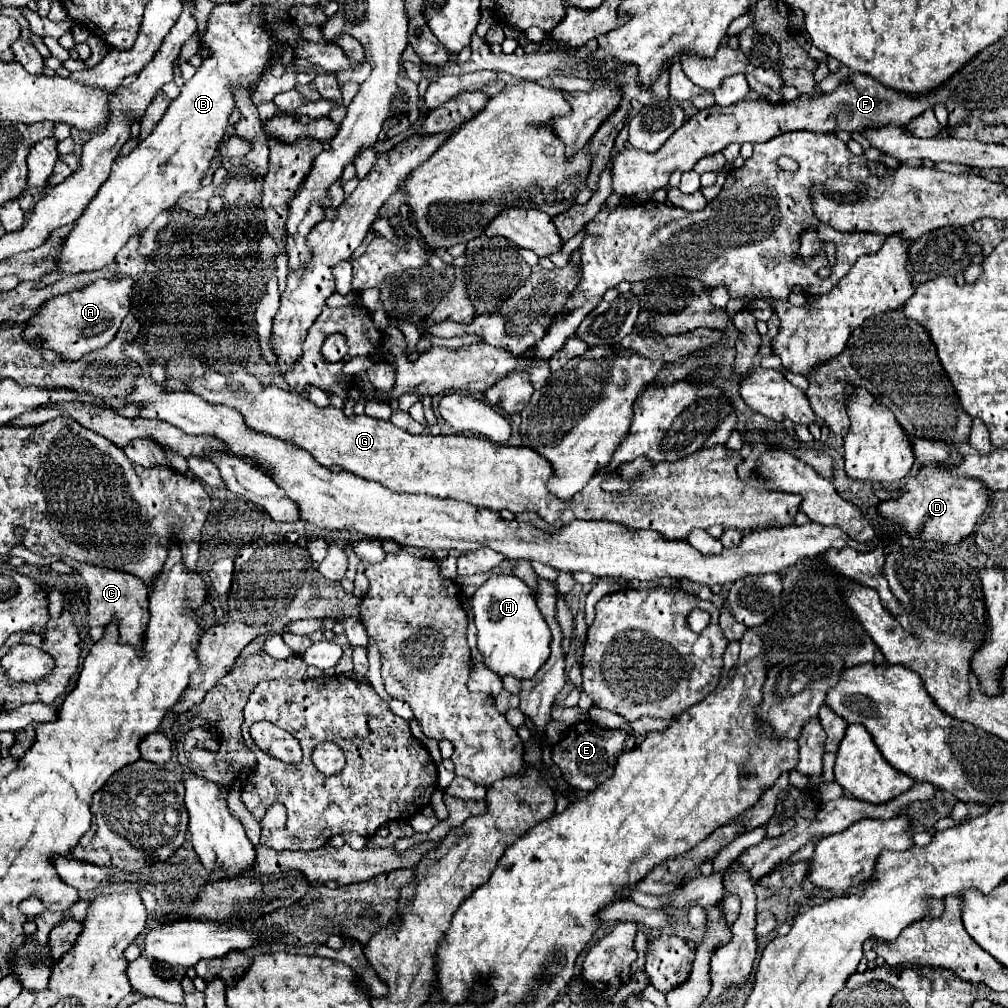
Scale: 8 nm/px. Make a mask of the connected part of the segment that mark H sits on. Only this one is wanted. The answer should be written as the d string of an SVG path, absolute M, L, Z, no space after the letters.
M493 574L471 598L475 612L475 626L479 630L477 648L487 660L487 666L503 676L513 674L519 680L533 678L535 672L549 658L551 632L543 620L533 590L513 574Z

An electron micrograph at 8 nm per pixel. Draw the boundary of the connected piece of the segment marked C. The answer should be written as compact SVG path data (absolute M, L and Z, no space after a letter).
M77 560L73 564L75 564L73 568L81 574L81 578L89 588L89 626L107 626L117 616L121 642L129 642L141 648L141 638L143 638L141 634L145 634L145 624L149 620L149 610L147 610L149 590L143 584L143 580L127 572L99 568L93 564L81 564Z

